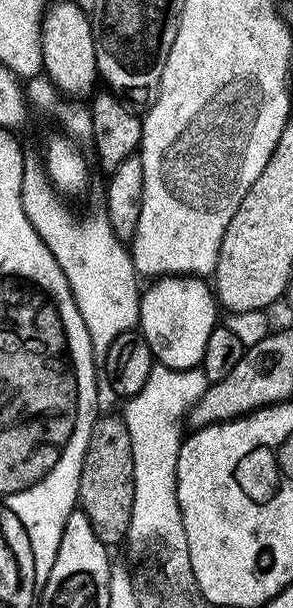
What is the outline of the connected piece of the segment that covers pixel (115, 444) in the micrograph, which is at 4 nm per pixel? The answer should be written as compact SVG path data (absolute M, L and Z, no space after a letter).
M96 416L91 424L89 447L81 467L79 480L78 508L97 531L97 539L108 547L114 547L118 541L126 542L130 531L130 516L133 515L134 469L129 431L122 416Z

